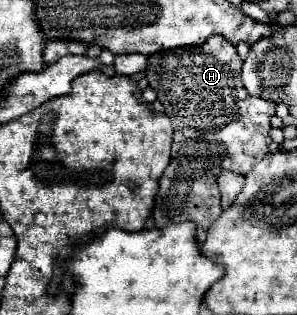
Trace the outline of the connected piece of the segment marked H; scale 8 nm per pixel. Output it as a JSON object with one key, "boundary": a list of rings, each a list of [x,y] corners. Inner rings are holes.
{"boundary":[[[210,36],[204,44],[192,48],[174,48],[148,58],[146,80],[156,90],[166,116],[172,120],[174,142],[172,162],[160,178],[154,200],[156,226],[174,222],[194,222],[196,240],[202,244],[210,224],[220,216],[220,194],[216,170],[226,168],[248,174],[270,150],[270,118],[276,104],[248,96],[240,82],[242,58],[222,36]]]}

